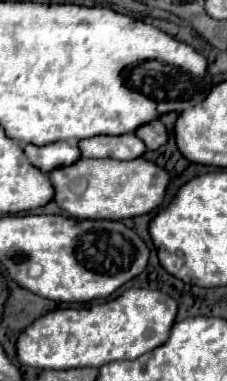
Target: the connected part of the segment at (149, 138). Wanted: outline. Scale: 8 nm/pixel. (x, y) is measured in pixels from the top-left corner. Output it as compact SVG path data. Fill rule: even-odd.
M150 121L148 125L140 125L136 131L134 131L136 137L140 137L144 141L144 145L148 149L158 149L166 143L168 135L166 135L166 127L160 123L160 121Z

